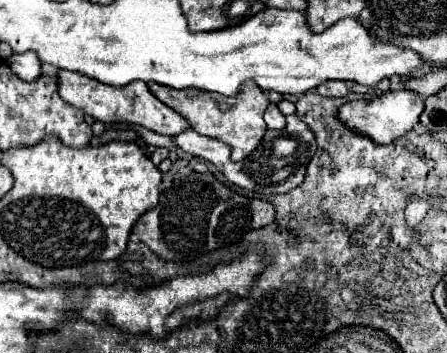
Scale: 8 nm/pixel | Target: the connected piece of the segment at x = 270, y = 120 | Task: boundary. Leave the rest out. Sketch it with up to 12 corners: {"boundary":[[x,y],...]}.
{"boundary":[[274,103],[264,113],[268,129],[284,129],[284,115]]}

